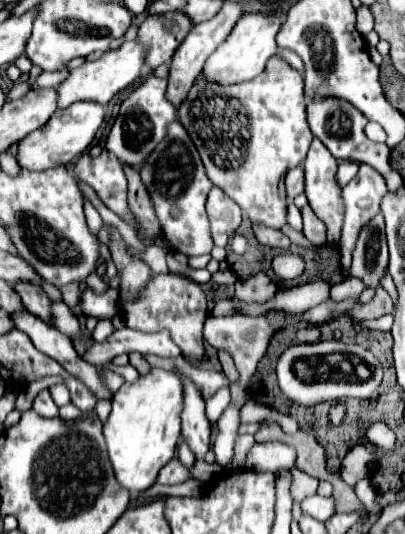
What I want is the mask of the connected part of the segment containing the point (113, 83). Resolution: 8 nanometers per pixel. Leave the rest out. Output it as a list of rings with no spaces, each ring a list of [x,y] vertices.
[[[125,41],[121,47],[105,53],[97,61],[85,61],[81,67],[73,69],[69,77],[59,85],[59,107],[65,109],[75,101],[97,101],[109,103],[119,91],[133,85],[141,77],[141,67],[145,65],[147,53],[139,41]]]

